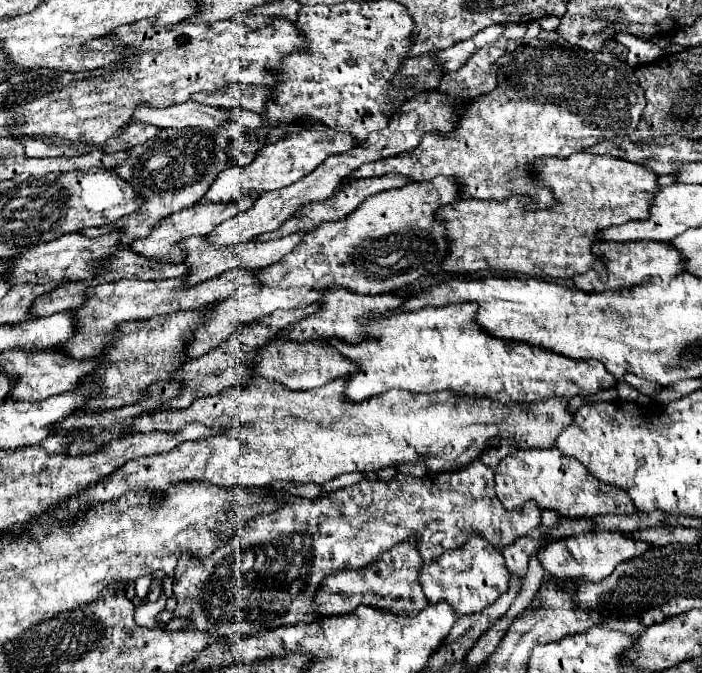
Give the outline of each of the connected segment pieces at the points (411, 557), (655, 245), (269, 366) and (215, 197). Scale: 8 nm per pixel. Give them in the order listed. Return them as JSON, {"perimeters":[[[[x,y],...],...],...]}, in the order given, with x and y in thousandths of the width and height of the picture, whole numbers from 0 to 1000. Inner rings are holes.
{"perimeters":[[[[570,807],[544,831],[507,845],[507,848],[479,848],[467,854],[453,872],[453,905],[456,911],[499,911],[510,899],[533,899],[558,905],[567,914],[593,914],[610,896],[601,878],[595,878],[595,819],[584,807]]],[[[858,358],[846,367],[846,376],[863,385],[863,403],[866,403],[866,418],[858,421],[849,403],[838,403],[832,409],[818,412],[818,421],[829,432],[889,432],[895,426],[915,423],[920,415],[940,412],[940,415],[960,415],[960,409],[969,409],[977,403],[977,385],[972,385],[969,373],[954,367],[952,361],[937,361],[937,358],[892,358],[892,361],[877,361],[877,358]],[[866,376],[875,376],[875,382],[866,388]]],[[[439,504],[436,510],[419,510],[419,507],[390,507],[379,513],[382,519],[373,519],[365,525],[362,545],[368,554],[376,560],[405,572],[407,578],[413,575],[416,581],[436,581],[436,578],[450,578],[459,575],[464,566],[473,566],[479,560],[493,560],[499,551],[504,551],[504,539],[493,533],[493,527],[481,525],[467,507],[456,504]]],[[[433,192],[425,198],[407,198],[407,204],[396,207],[387,215],[379,215],[368,224],[368,233],[353,245],[353,248],[325,248],[311,260],[305,275],[296,281],[288,299],[302,299],[302,302],[325,302],[333,296],[342,296],[345,290],[353,290],[350,284],[387,284],[387,281],[402,281],[413,272],[422,272],[442,254],[447,254],[464,233],[493,227],[504,221],[510,212],[504,212],[501,201],[493,198],[479,198],[479,195],[450,195],[450,192]]]]}

